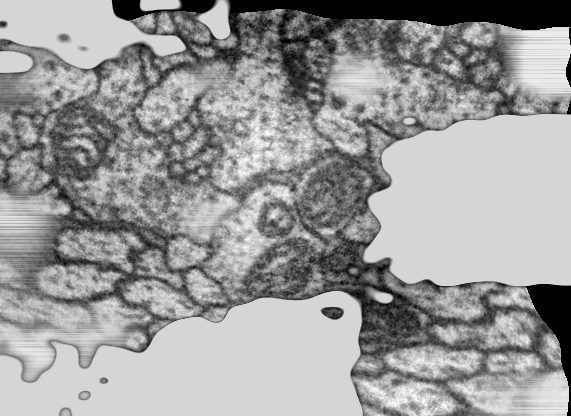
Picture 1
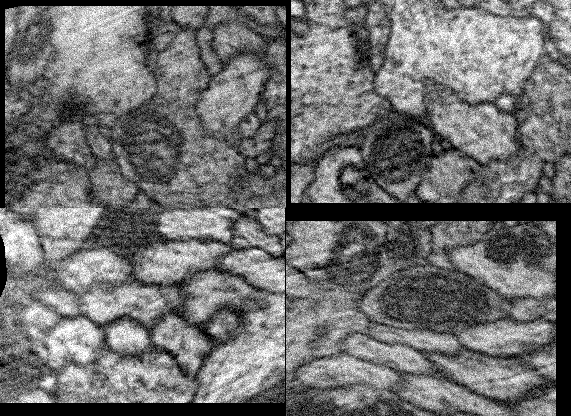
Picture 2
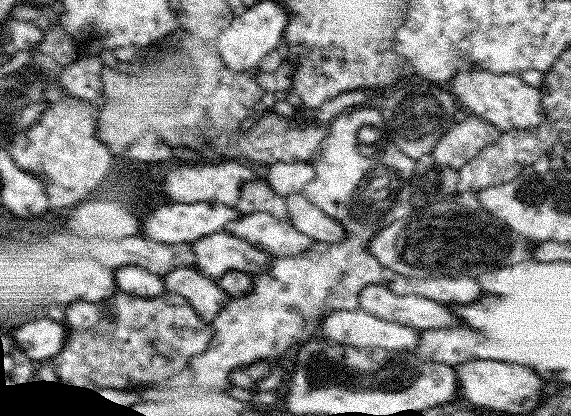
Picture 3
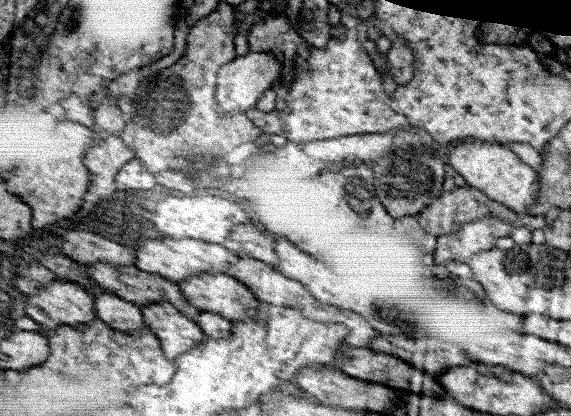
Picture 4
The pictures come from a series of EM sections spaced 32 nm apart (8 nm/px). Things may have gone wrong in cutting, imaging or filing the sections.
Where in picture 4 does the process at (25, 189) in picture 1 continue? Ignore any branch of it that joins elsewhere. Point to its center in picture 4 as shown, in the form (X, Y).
(105, 159)

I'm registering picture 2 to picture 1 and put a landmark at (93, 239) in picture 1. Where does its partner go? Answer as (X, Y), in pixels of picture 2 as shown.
(189, 216)

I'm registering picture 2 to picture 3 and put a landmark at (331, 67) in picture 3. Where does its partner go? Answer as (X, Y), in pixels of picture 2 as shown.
(310, 113)

